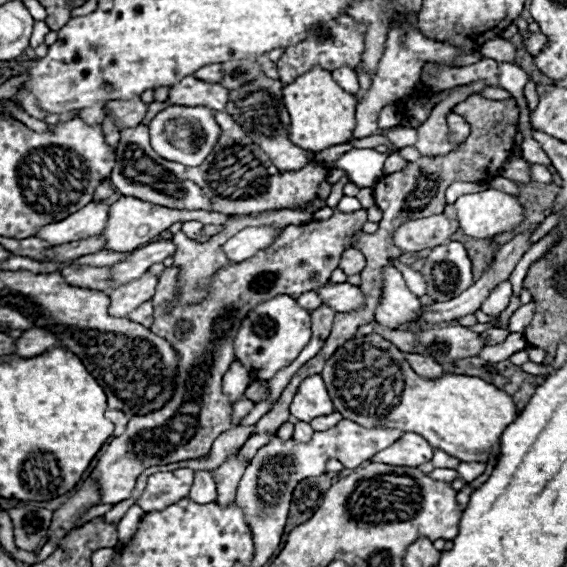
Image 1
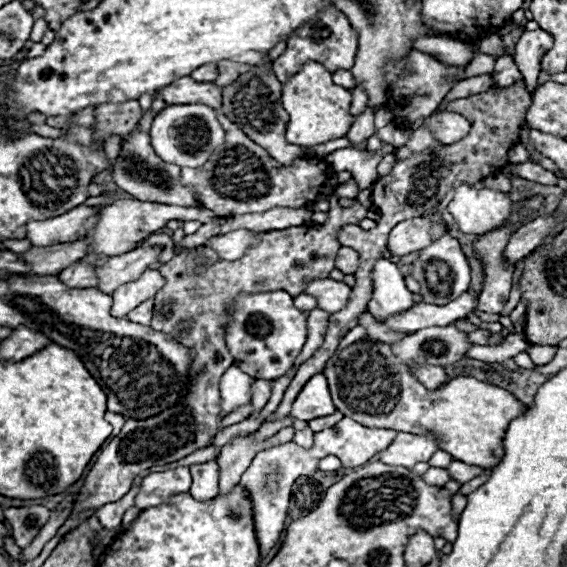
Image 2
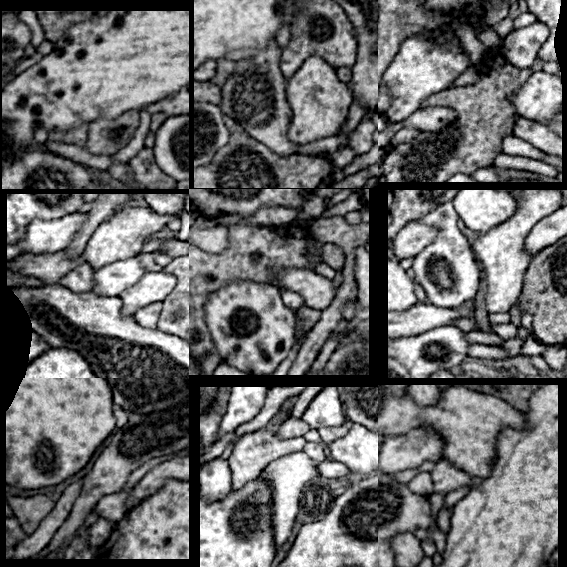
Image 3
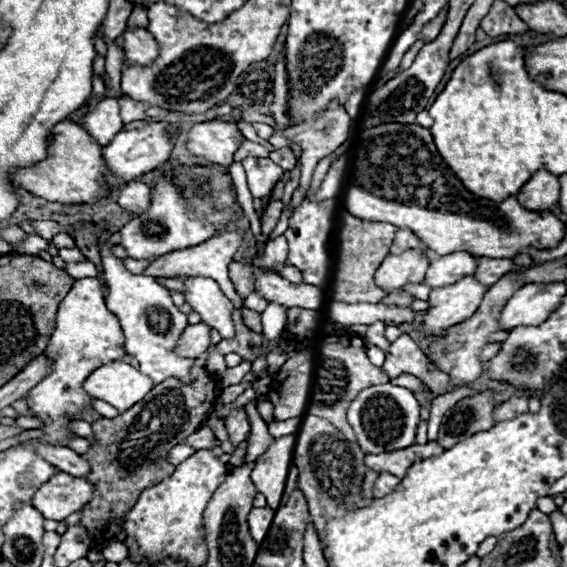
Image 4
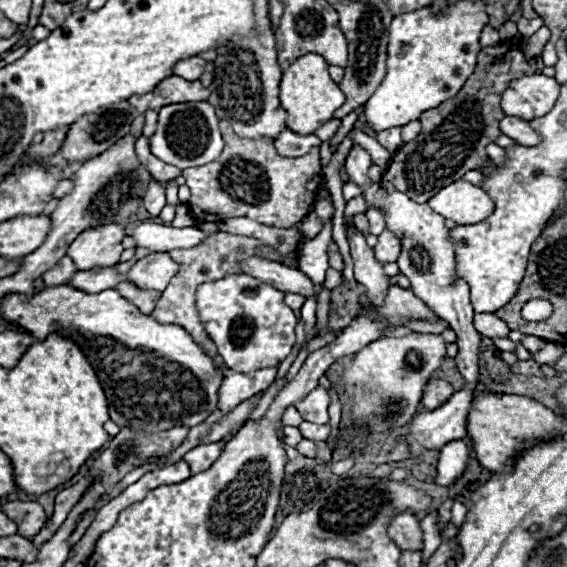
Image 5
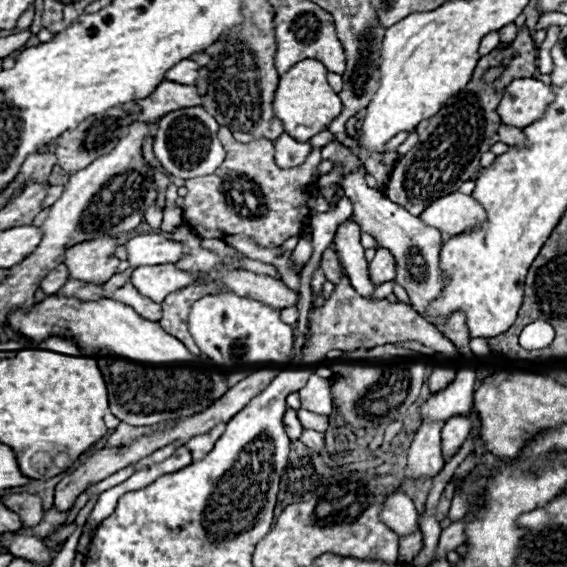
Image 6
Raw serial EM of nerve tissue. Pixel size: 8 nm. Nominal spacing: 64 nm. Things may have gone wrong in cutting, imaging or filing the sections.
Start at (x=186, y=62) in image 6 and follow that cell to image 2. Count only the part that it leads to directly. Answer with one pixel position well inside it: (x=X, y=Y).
(x=208, y=73)

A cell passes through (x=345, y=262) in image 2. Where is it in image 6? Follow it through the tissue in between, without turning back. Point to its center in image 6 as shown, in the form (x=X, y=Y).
(x=331, y=266)

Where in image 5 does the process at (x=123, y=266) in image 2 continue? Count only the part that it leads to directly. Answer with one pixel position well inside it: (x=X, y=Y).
(x=93, y=281)

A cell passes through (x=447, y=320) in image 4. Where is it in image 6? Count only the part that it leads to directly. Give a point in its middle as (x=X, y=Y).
(x=93, y=261)

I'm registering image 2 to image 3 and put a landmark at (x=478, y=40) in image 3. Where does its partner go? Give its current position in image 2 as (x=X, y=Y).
(x=484, y=47)

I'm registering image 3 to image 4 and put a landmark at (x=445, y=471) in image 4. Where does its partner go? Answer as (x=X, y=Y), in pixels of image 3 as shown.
(x=136, y=88)

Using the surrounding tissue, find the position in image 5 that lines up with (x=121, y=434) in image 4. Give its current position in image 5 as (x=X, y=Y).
(x=470, y=155)

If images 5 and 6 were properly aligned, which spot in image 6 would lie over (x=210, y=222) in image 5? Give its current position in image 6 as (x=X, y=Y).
(x=210, y=237)

